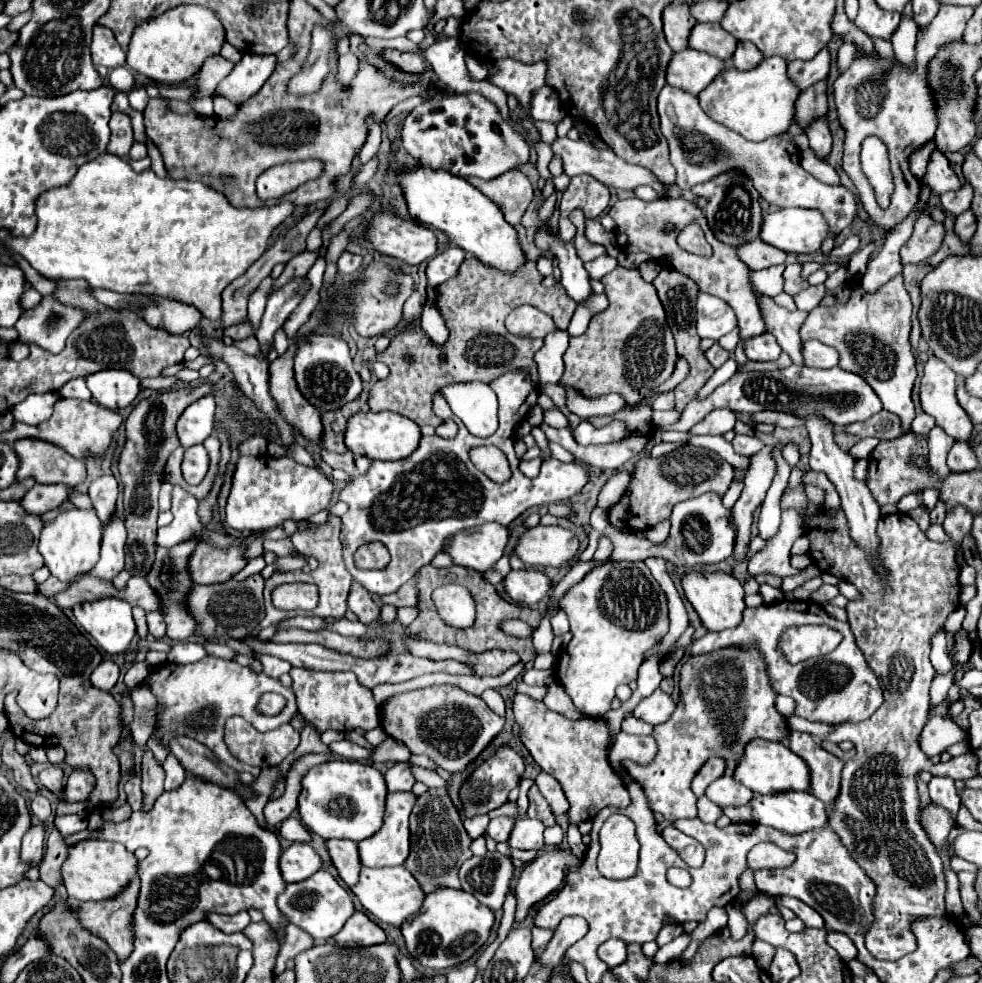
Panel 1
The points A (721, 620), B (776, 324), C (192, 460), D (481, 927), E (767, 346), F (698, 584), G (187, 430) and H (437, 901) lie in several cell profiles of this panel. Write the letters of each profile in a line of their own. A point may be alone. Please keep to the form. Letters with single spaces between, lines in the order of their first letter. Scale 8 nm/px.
A F
B
C
D H
E
G

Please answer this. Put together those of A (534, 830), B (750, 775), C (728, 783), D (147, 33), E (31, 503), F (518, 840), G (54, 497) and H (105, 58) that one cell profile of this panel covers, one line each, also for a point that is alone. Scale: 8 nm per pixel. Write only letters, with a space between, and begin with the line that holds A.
A F
B
C
D
E G
H

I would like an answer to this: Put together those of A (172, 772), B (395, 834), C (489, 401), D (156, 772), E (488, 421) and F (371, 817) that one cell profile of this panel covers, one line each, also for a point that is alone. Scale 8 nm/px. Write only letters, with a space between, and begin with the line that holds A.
A
B
C E
D
F

